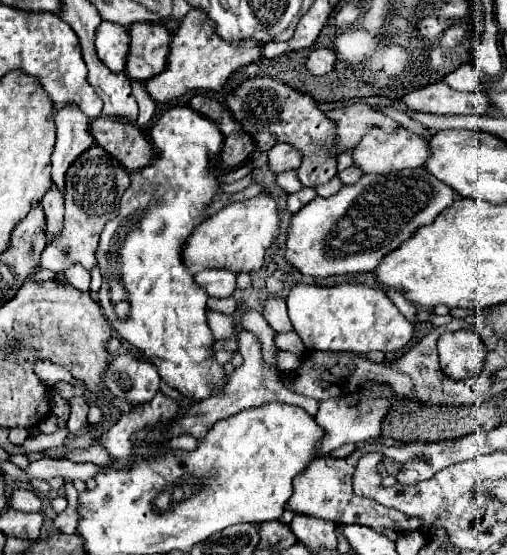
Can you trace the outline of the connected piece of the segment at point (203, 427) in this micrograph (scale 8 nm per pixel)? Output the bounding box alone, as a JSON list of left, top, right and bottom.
[170,330,294,438]

